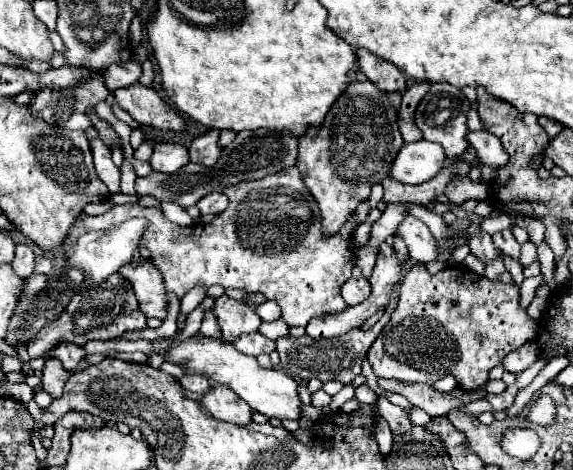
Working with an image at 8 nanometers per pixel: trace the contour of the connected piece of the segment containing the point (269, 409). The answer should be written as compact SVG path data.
M194 336L190 340L184 340L176 346L168 346L164 340L152 342L154 350L168 352L166 360L180 362L188 368L188 372L204 374L216 384L224 384L230 390L234 390L242 400L246 400L256 412L262 412L268 418L280 418L280 420L300 420L302 418L302 400L300 400L300 386L306 382L298 382L292 376L274 370L274 368L262 368L254 356L240 354L234 350L234 346L218 342L214 338L206 336Z

